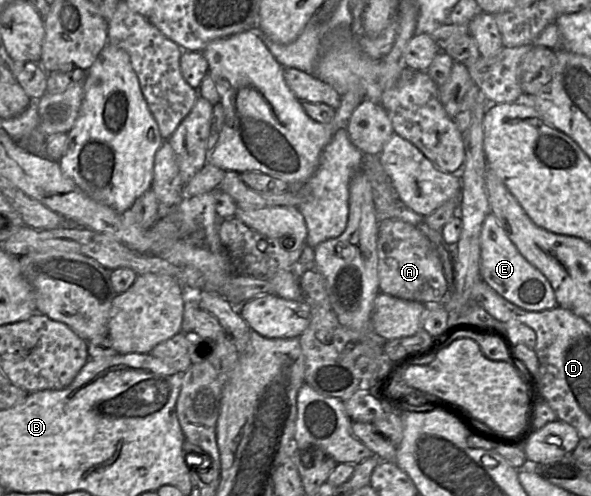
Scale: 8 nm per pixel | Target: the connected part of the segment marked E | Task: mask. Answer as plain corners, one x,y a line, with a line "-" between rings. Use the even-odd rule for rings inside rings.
493,213
487,215
481,229
480,276
499,295
524,310
542,311
557,306
549,280
523,257

